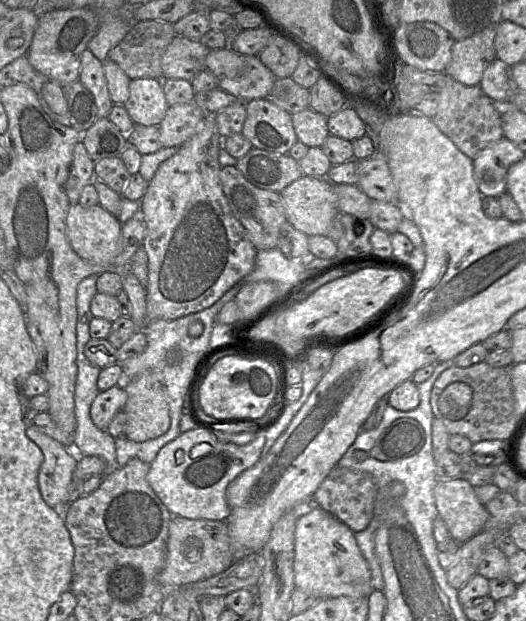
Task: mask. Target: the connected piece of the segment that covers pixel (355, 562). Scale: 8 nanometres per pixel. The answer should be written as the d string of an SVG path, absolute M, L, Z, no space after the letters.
M319 506L300 507L302 514L296 522L294 533L294 583L300 589L317 599L347 596L368 597L373 591L371 572L361 553L353 532Z

